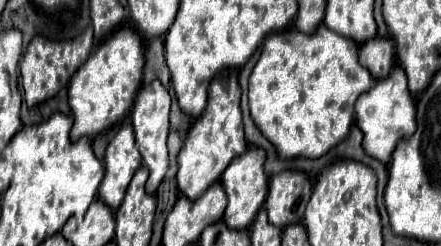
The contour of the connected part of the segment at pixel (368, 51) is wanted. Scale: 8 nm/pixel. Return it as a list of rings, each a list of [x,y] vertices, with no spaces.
[[[372,38],[360,46],[360,64],[370,70],[370,74],[380,80],[394,68],[394,44],[388,38]]]

